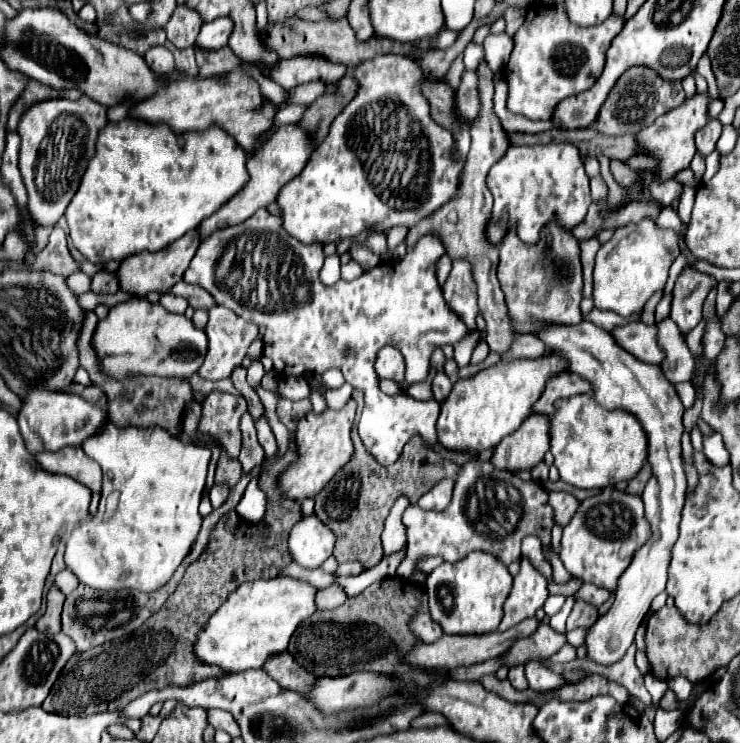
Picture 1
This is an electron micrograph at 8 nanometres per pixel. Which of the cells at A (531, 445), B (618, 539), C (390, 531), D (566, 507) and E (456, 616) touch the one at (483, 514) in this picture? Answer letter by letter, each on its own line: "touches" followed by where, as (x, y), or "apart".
A: touches (496, 467)
B: touches (565, 567)
C: touches (405, 525)
D: touches (552, 508)
E: touches (478, 550)

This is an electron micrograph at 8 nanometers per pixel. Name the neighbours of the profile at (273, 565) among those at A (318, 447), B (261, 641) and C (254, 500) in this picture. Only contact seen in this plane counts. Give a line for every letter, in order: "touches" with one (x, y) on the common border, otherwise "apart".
A: touches (278, 488)
B: touches (204, 629)
C: touches (261, 517)

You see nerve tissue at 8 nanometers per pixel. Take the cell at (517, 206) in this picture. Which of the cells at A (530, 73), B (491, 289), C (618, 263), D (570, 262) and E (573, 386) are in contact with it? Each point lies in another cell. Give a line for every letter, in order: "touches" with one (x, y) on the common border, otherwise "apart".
A: apart
B: touches (487, 177)
C: apart
D: touches (540, 230)
E: apart

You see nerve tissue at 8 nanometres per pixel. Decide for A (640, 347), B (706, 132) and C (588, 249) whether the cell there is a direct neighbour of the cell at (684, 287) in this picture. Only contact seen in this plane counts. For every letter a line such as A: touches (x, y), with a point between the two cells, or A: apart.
A: apart
B: apart
C: apart

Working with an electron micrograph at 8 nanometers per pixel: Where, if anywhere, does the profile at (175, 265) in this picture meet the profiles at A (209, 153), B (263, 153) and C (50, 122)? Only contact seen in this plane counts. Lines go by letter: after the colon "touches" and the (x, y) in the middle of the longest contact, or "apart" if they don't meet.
A: touches (161, 249)
B: touches (199, 234)
C: apart

